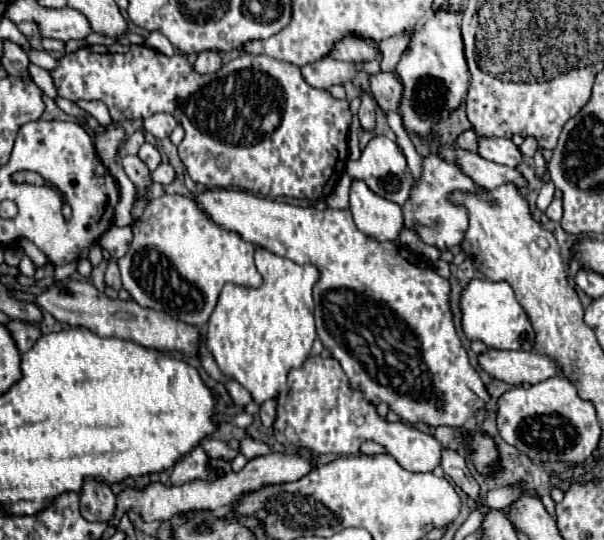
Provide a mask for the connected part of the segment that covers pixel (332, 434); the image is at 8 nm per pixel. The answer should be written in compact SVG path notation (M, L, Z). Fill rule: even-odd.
M321 356L307 358L301 368L293 368L289 372L287 392L281 392L277 398L277 420L275 422L277 422L277 426L273 424L273 428L277 428L277 440L281 444L285 444L287 448L303 446L303 448L309 448L311 452L317 452L317 454L327 454L327 452L331 452L331 454L357 454L361 442L373 440L373 442L385 446L385 450L409 472L433 472L441 464L439 454L443 452L443 446L433 436L423 434L405 422L389 424L383 418L379 418L375 412L375 406L365 402L363 394L359 390L349 388L347 376L343 374L339 362L333 358L321 358ZM291 428L293 428L295 436L289 438L287 432Z

